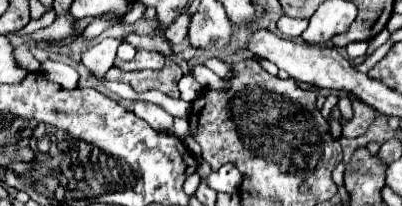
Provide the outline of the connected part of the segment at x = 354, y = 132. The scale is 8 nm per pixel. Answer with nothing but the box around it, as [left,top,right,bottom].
[343,96,379,138]

